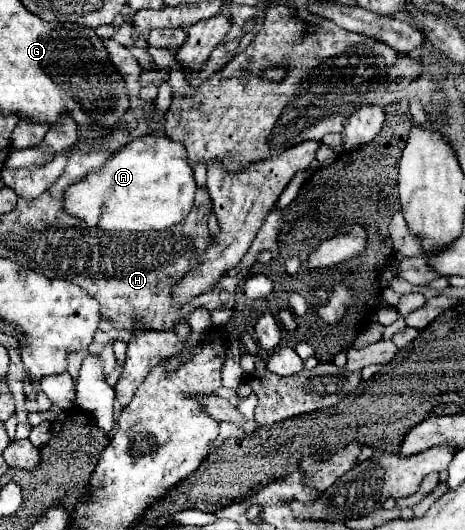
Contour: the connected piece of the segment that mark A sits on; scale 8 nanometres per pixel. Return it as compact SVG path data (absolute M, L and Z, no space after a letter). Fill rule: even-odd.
M146 135L130 141L86 179L66 189L66 211L92 227L112 231L152 231L180 223L194 207L194 171L180 141Z

